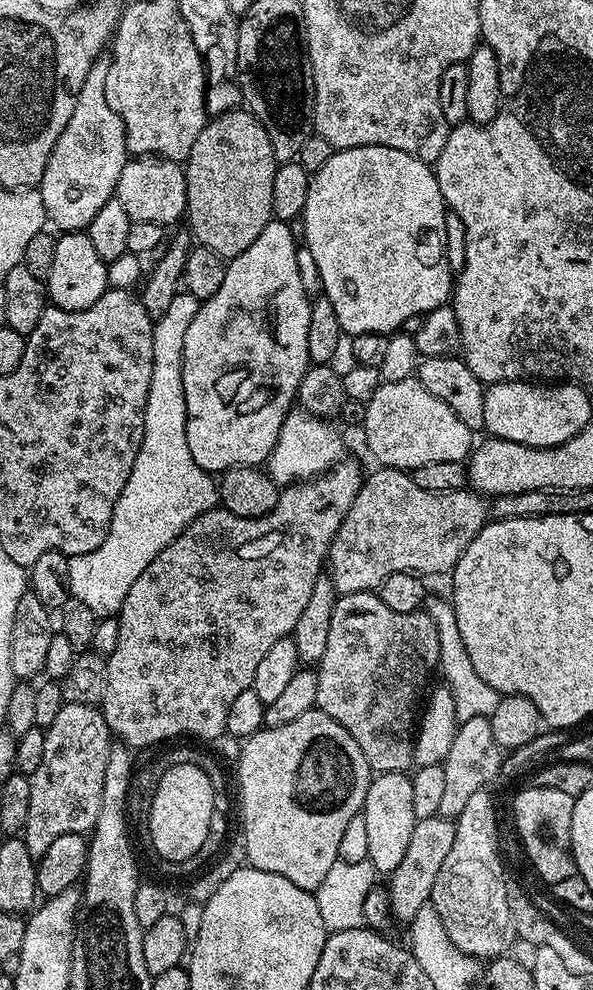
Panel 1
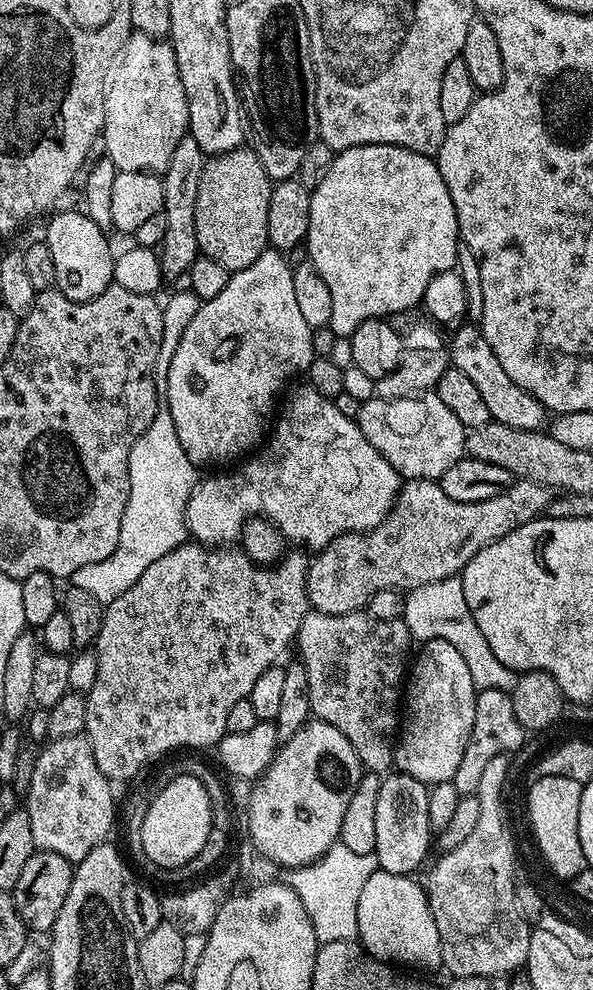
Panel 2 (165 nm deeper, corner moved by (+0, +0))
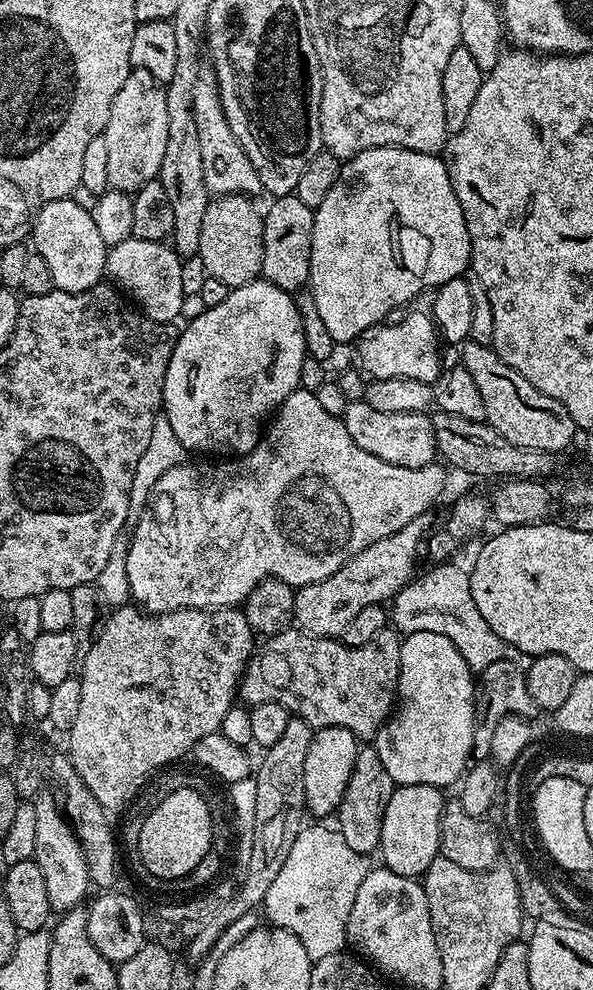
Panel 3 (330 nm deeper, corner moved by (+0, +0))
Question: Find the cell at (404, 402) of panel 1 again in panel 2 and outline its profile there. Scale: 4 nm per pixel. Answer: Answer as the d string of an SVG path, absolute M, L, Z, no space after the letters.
M435 394L411 396L401 400L373 398L363 401L360 405L358 423L362 434L366 434L366 442L370 442L370 446L374 446L374 450L378 450L378 454L382 454L382 458L386 458L386 462L390 462L390 466L394 466L394 470L404 480L439 481L440 476L446 474L450 466L454 466L454 462L464 459L466 455L466 430L462 422L458 422L458 417L443 404L442 398Z

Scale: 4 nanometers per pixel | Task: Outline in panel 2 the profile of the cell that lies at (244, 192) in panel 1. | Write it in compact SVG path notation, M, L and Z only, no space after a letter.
M241 146L205 159L194 206L194 230L198 230L201 253L226 266L229 274L250 266L269 247L266 210L270 210L273 183L251 147Z

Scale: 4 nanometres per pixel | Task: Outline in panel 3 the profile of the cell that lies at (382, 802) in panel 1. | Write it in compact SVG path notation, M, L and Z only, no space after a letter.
M401 784L393 787L386 814L382 818L382 838L378 849L383 867L394 874L423 877L424 871L440 855L440 823L446 803L445 793L434 786Z

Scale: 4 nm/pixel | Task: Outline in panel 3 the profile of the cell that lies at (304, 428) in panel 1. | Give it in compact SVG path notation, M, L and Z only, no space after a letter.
M301 387L290 393L280 403L253 452L208 463L212 464L185 462L166 470L166 474L162 474L162 478L158 478L143 512L139 513L137 520L140 521L137 522L136 529L132 532L132 540L127 541L126 578L129 582L129 593L131 599L149 614L176 612L179 608L211 610L240 606L247 600L250 590L254 590L254 586L258 586L258 582L263 580L281 580L295 589L304 588L314 582L322 582L322 578L330 578L330 574L334 574L334 570L338 570L347 560L354 558L354 554L366 550L366 546L402 530L402 526L414 522L414 518L431 513L433 511L432 503L443 494L444 483L448 480L447 474L449 475L445 465L440 462L433 462L421 468L407 468L406 466L394 466L390 462L382 462L382 458L378 458L374 454L366 454L366 450L362 450L362 446L358 446L354 443L354 438L350 438L350 434L346 434L343 419L328 413L319 404L315 392L307 392Z

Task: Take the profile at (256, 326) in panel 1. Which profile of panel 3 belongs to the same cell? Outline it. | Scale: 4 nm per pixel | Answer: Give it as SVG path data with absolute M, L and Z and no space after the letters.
M257 278L251 280L249 284L243 284L229 290L226 294L226 299L220 305L205 308L202 314L198 314L198 318L187 321L183 326L185 328L181 332L178 332L176 336L176 345L170 354L170 362L168 363L166 378L164 379L162 415L170 422L170 430L174 430L174 435L178 438L178 442L182 442L185 453L188 454L192 454L192 452L209 452L212 455L209 457L212 458L235 458L237 456L244 456L247 452L253 452L258 446L266 421L279 408L280 403L290 393L300 387L302 362L306 353L303 340L302 318L299 316L298 306L292 300L292 293L274 286L269 280Z

